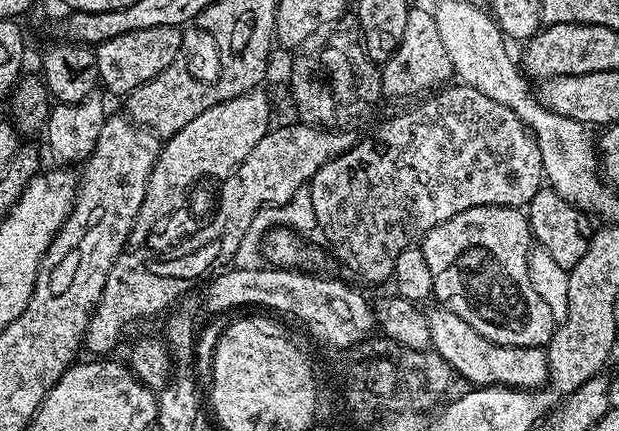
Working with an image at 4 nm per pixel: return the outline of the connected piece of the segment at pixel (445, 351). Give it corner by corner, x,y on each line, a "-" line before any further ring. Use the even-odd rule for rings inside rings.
442,308
427,314
430,349
439,353
457,372
458,377
472,387
514,386
516,388
539,388
548,381
547,351
541,346
502,346
485,340
461,316

